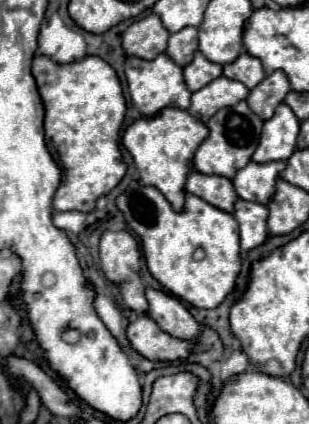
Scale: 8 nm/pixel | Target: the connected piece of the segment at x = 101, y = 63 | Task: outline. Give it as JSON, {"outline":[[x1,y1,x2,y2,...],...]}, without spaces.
{"outline":[[36,55,32,63,32,75,38,85,40,99,44,103,44,131,50,137,52,145,60,155,60,163,64,169,64,181,60,183,54,195,54,209,56,211,84,211,90,213,96,209,98,197,110,193,126,175,126,163,122,159,118,139,120,127,126,117,126,99,120,85,120,79,110,63,102,57,88,55,82,61,70,65,58,65,44,55]]}

